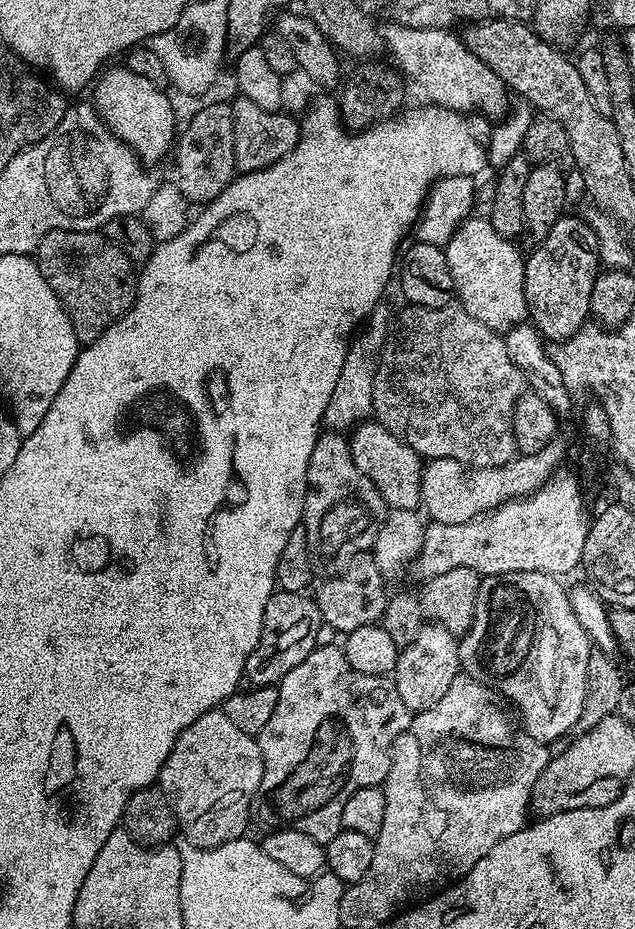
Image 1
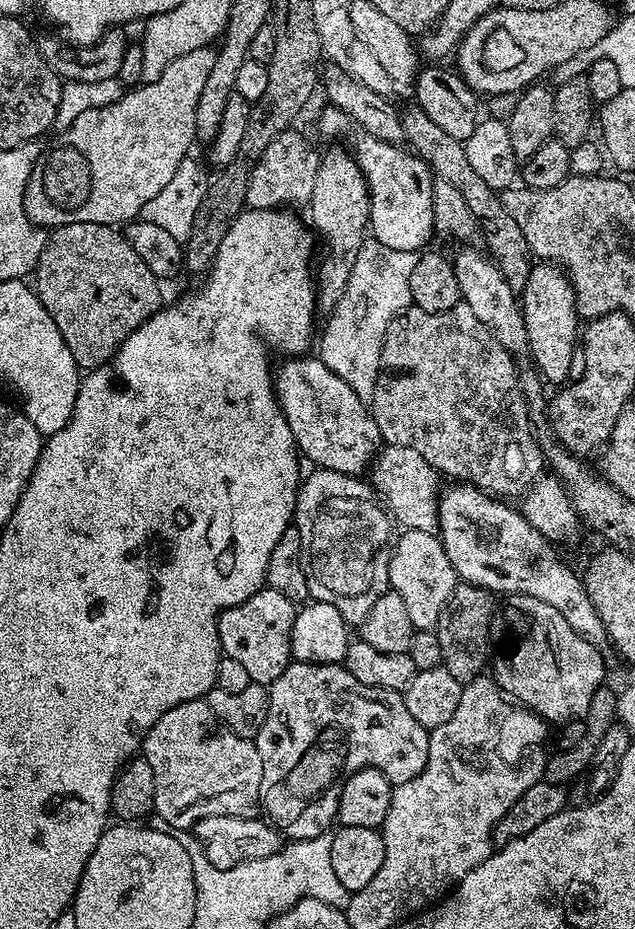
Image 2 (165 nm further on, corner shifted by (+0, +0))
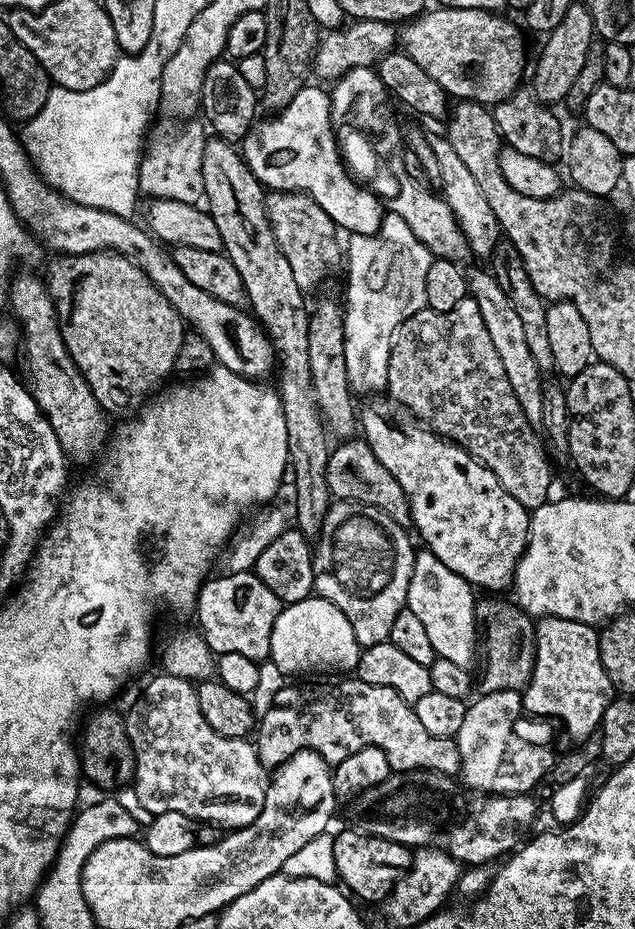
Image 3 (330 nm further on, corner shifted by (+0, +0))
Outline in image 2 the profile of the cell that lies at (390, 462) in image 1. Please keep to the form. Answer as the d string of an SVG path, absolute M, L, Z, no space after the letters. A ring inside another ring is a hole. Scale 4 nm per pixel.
M300 354L285 360L274 372L276 401L294 434L299 455L316 468L363 477L382 447L371 407L315 355Z

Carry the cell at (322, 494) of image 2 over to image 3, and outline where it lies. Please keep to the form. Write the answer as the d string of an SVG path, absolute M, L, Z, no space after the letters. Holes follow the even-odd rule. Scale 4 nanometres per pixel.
M336 502L329 507L324 525L314 544L312 553L312 582L315 595L326 598L346 614L350 627L354 629L354 638L358 638L361 649L388 640L390 626L407 605L410 590L410 574L414 574L414 562L417 549L412 548L413 537L408 537L409 529L405 525L394 522L390 514L382 514L382 510L374 510L374 506Z

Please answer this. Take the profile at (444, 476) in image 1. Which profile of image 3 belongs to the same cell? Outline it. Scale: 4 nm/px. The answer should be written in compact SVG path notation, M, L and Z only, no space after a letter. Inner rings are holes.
M363 438L337 443L329 451L326 482L328 491L337 501L374 506L374 510L382 510L382 514L390 514L394 522L405 526L411 525L410 506L402 486L398 486L398 478L394 478L394 474L390 474L390 470L386 470L386 466L382 466L378 458L374 458L374 450L370 450L370 446Z

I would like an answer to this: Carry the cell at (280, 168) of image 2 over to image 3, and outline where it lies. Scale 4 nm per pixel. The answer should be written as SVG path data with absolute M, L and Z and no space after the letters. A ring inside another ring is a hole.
M269 191L264 205L274 238L278 238L278 250L286 254L286 262L290 262L298 286L305 290L318 287L327 278L328 271L342 260L341 245L340 248L336 245L338 229L330 214L326 214L326 210L305 192Z

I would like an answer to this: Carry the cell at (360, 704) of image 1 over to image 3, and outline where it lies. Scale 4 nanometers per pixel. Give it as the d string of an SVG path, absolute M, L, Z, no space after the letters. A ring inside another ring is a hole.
M352 678L337 679L340 681L329 690L324 705L316 704L316 696L308 688L302 689L301 692L291 686L280 689L275 703L259 717L258 731L254 736L256 752L260 755L260 763L265 769L275 770L291 756L304 750L317 752L329 766L335 766L350 758L350 754L358 754L358 750L377 748L382 750L382 754L386 754L386 762L390 762L393 772L413 772L427 768L440 772L443 776L455 777L459 773L460 754L455 739L430 734L430 730L426 730L426 726L418 722L415 707L394 690L390 690L390 686L374 686L359 678L348 679Z

